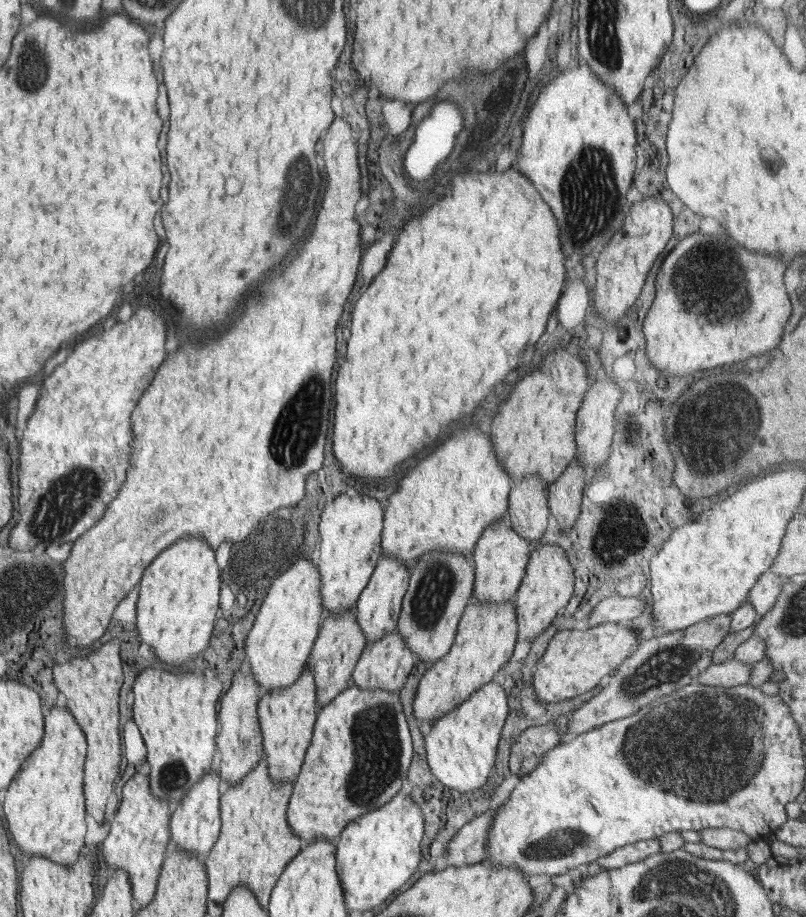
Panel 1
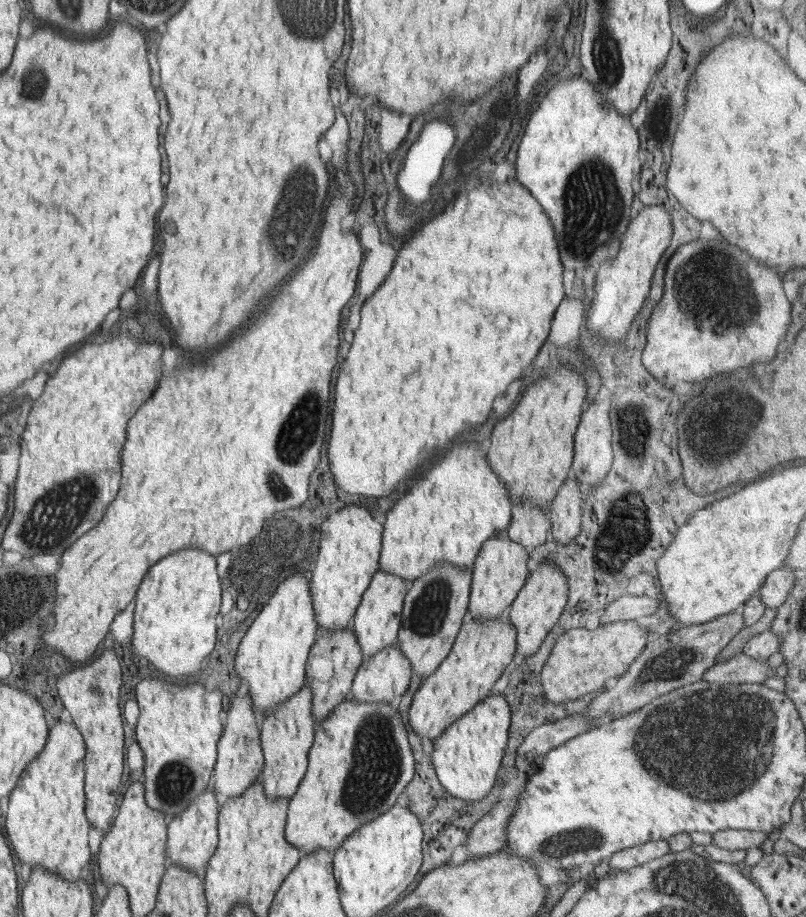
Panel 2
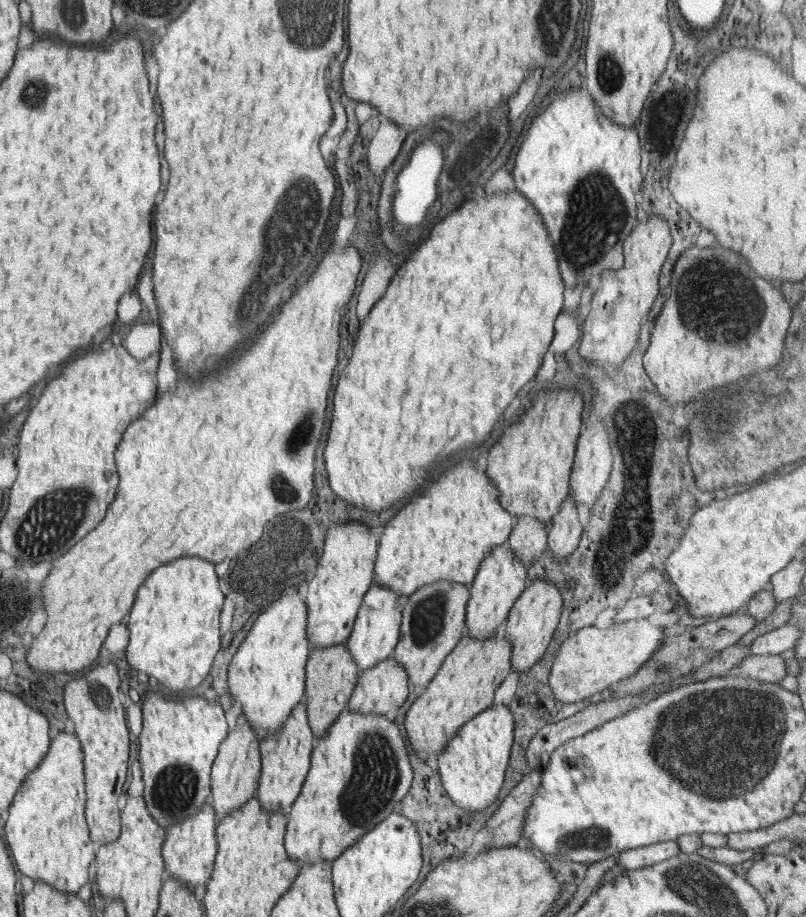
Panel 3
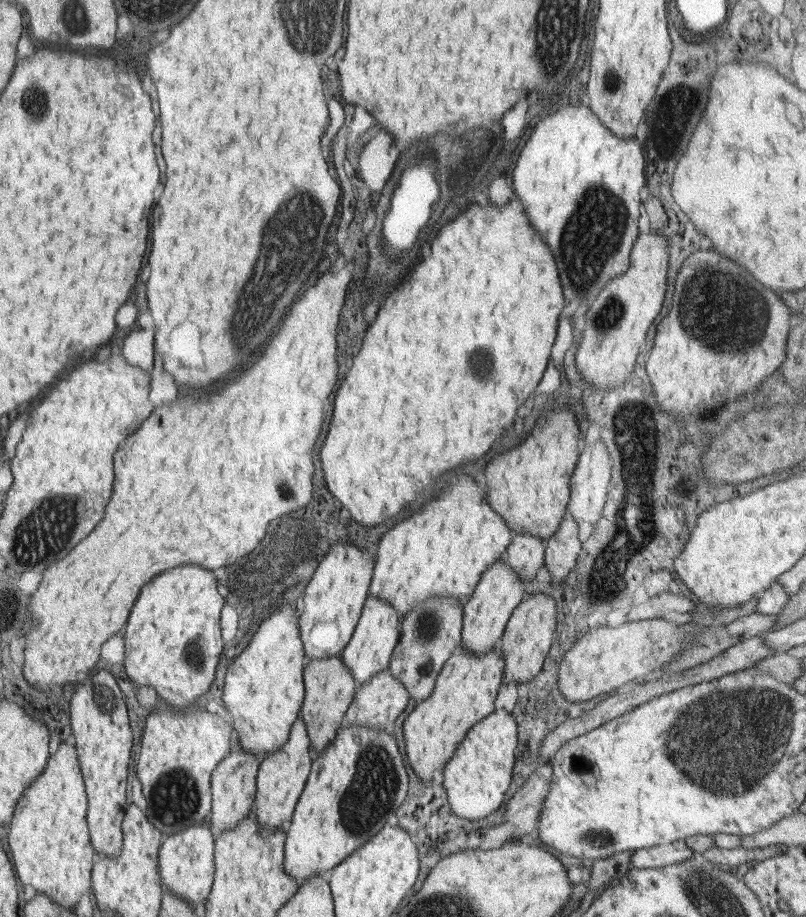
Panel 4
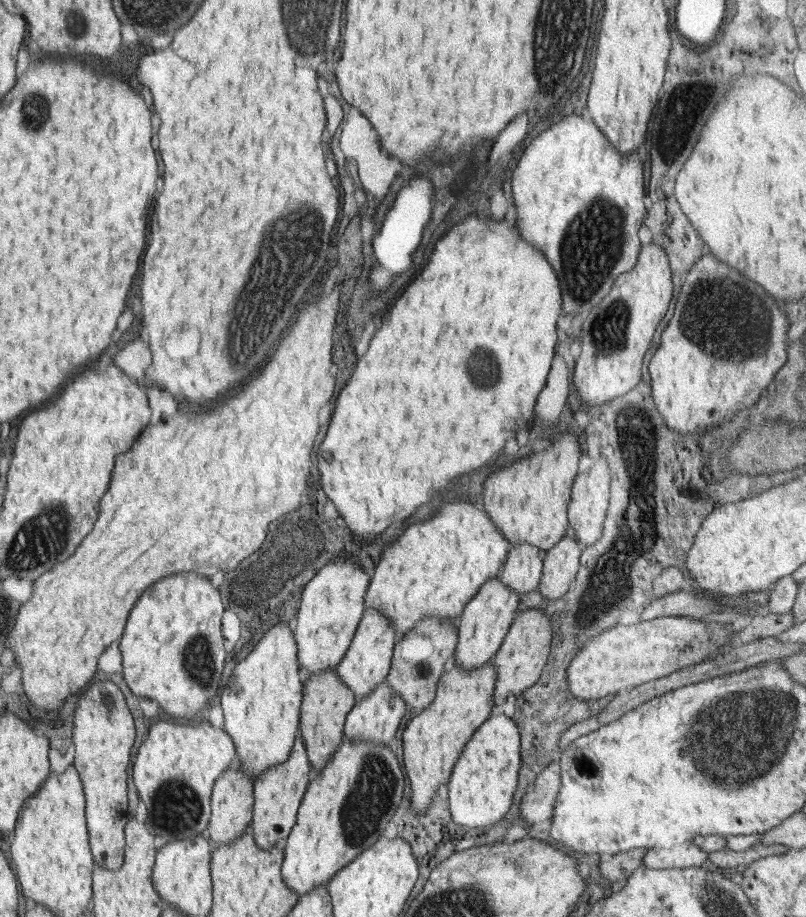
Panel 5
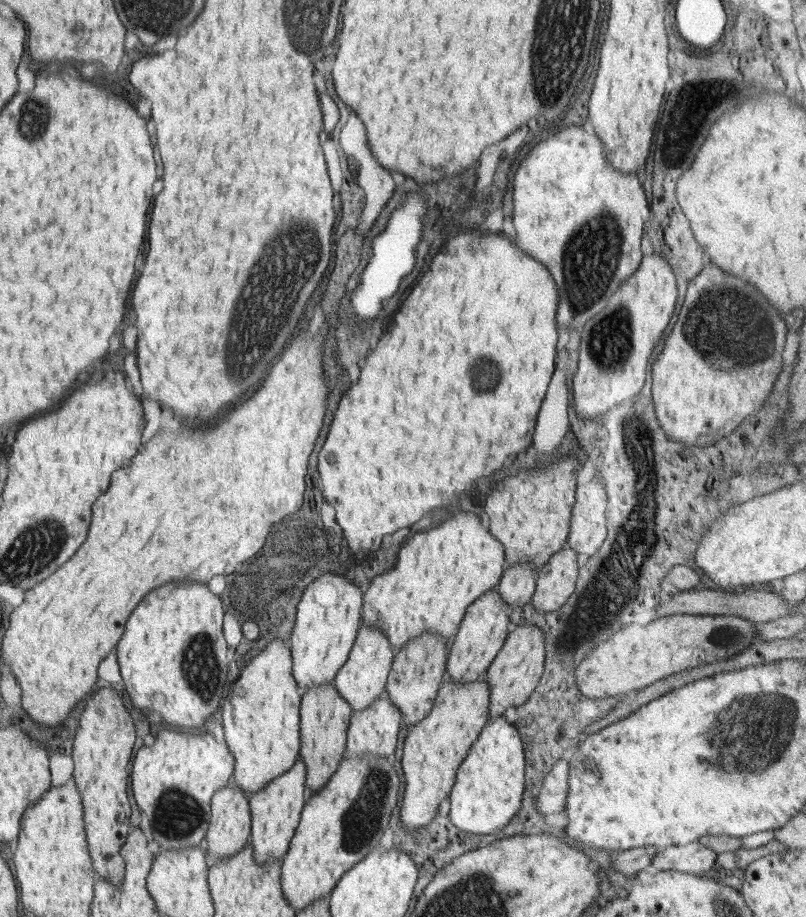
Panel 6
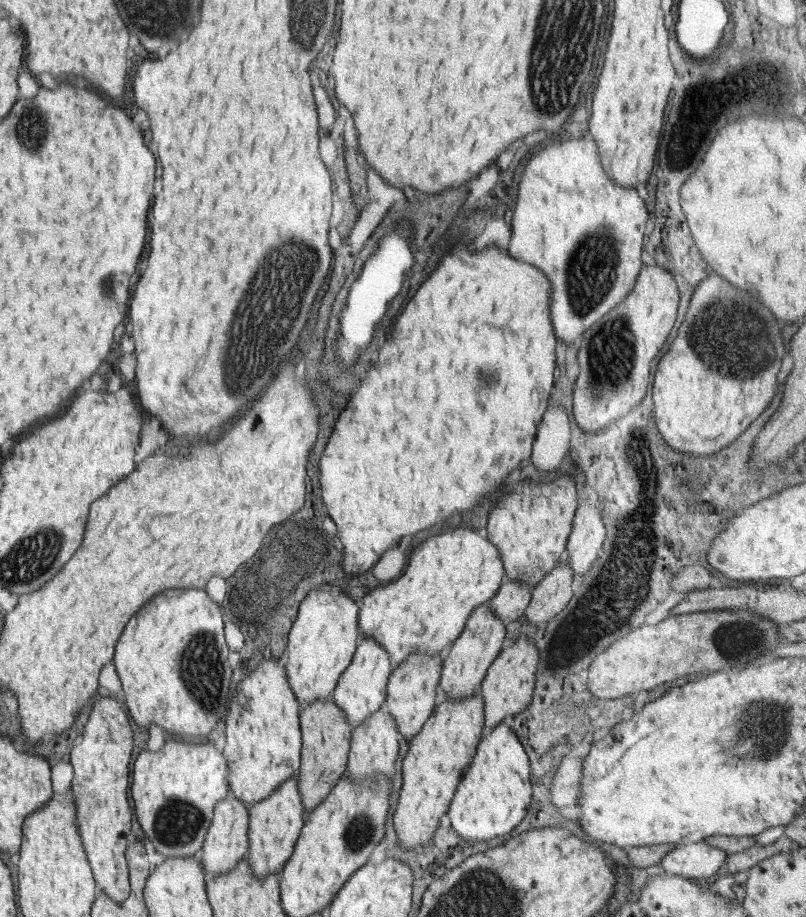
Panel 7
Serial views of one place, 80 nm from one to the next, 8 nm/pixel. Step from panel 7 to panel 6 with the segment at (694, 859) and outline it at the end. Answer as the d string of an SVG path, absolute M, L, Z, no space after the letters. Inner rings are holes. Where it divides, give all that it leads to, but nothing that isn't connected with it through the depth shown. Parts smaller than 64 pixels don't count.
M698 842L668 846L656 853L652 868L658 871L677 870L686 874L715 875L718 854Z

